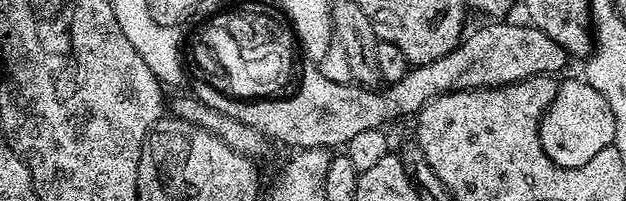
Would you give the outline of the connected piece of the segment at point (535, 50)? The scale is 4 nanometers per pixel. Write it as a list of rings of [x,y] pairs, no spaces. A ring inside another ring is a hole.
[[[490,22],[487,28],[478,28],[456,45],[448,54],[436,58],[430,64],[411,67],[396,83],[385,90],[363,88],[357,82],[341,84],[324,78],[313,63],[301,65],[300,79],[293,94],[281,98],[239,100],[218,92],[211,84],[199,83],[196,95],[204,106],[218,110],[220,114],[260,130],[271,141],[291,144],[291,149],[328,148],[345,146],[356,134],[369,128],[382,128],[397,116],[413,117],[429,100],[445,92],[465,92],[472,88],[502,88],[505,84],[519,84],[533,76],[558,74],[568,61],[568,53],[560,42],[548,38],[536,27],[522,24]]]

